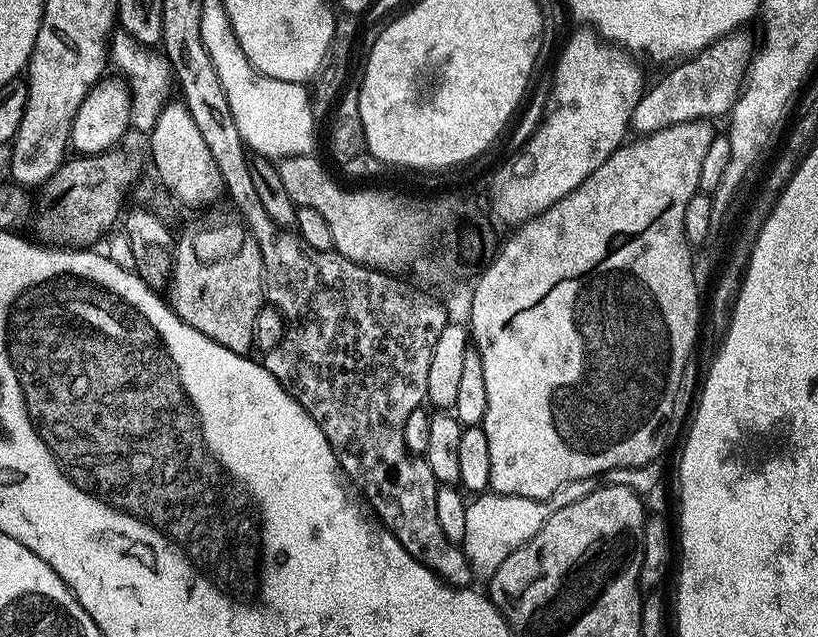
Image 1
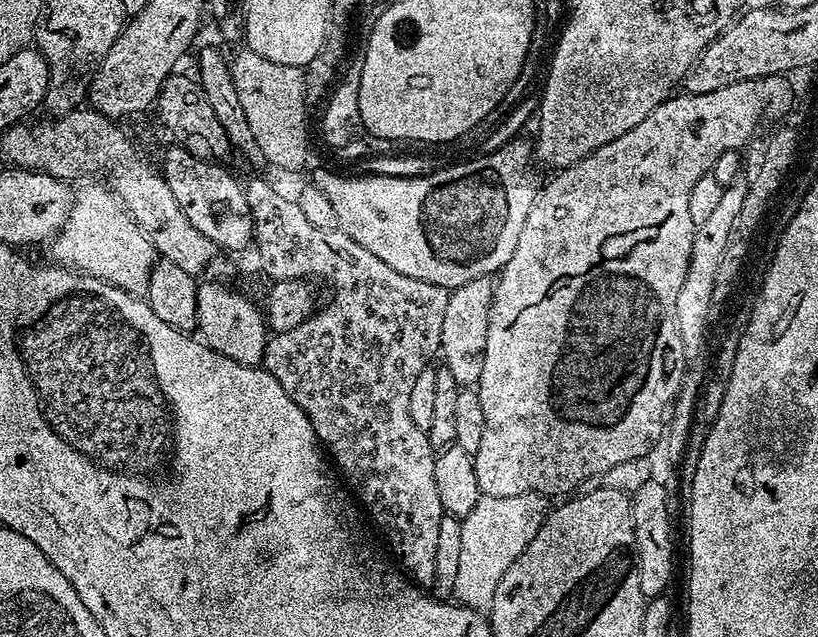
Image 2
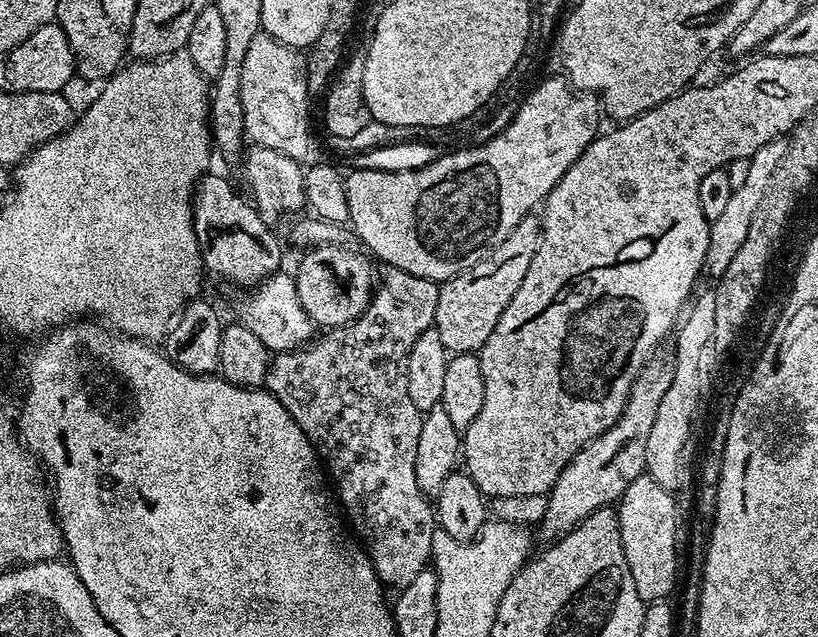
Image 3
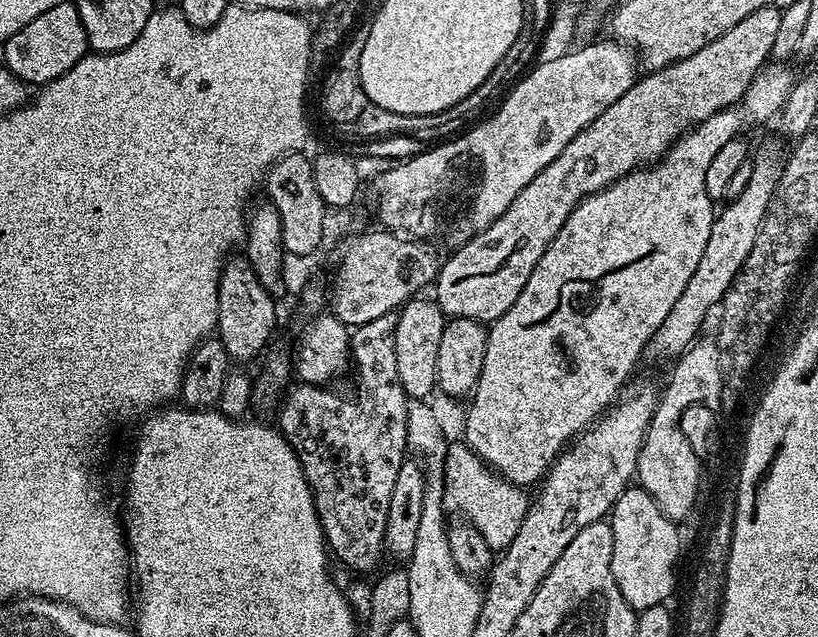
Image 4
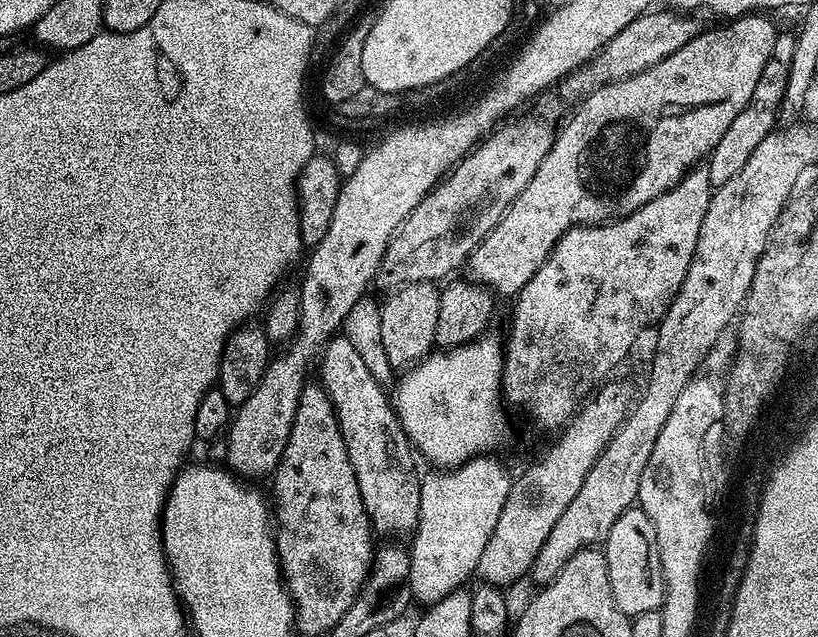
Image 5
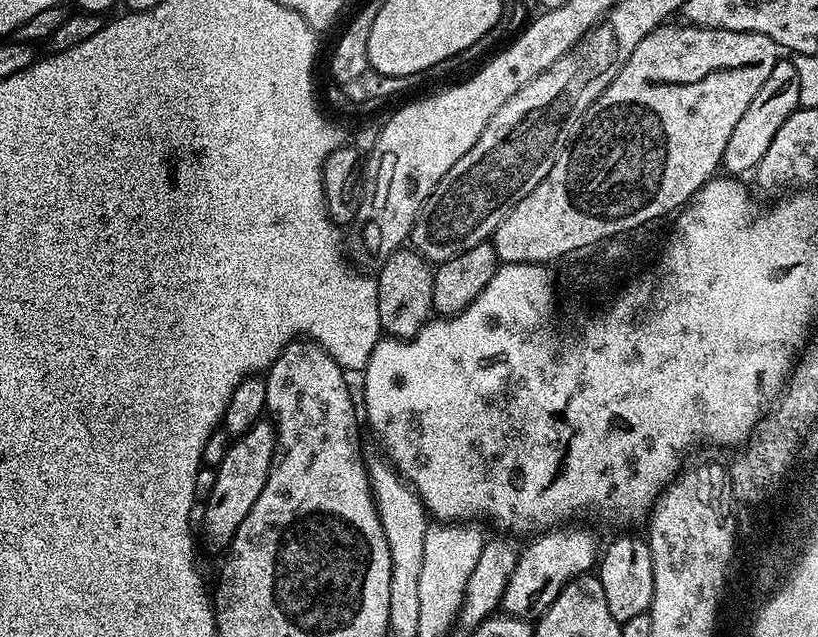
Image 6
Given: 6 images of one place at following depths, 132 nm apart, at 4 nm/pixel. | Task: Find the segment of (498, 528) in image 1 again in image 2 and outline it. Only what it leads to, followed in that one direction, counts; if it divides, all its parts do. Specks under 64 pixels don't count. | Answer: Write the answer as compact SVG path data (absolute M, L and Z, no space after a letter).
M527 492L521 496L511 496L510 498L498 498L497 496L481 495L480 501L470 510L470 514L463 517L460 529L462 530L462 550L458 553L457 574L451 577L452 592L455 603L473 608L475 612L483 613L491 609L494 602L494 590L498 590L498 582L502 582L502 574L514 566L514 558L530 546L534 534L544 525L544 518L550 511L550 500L547 496L540 495L539 492Z

